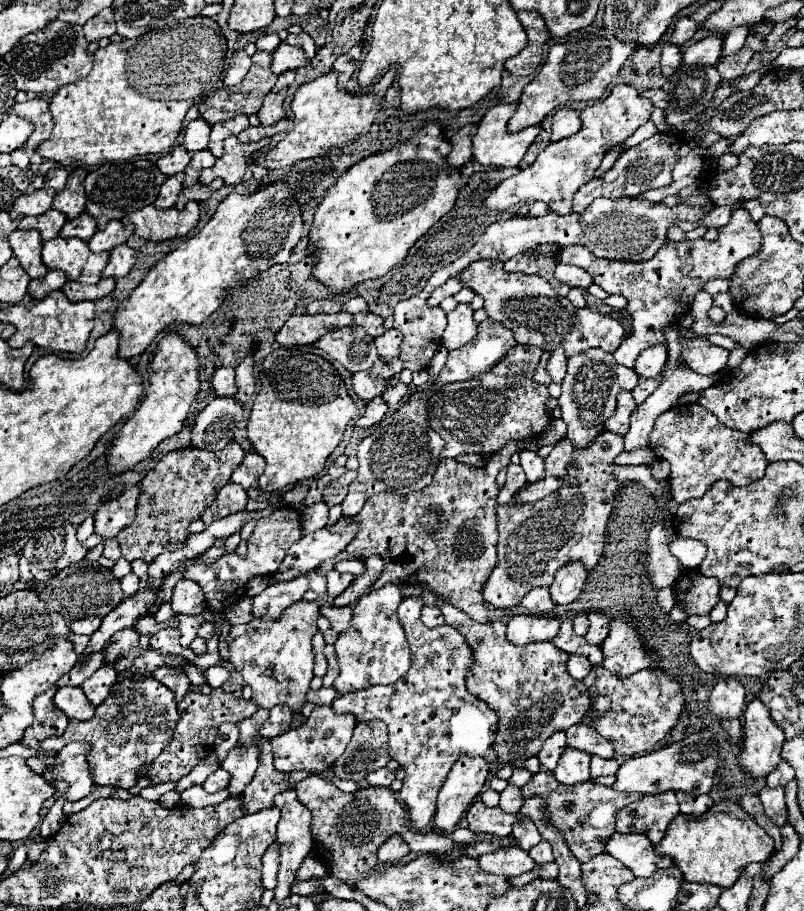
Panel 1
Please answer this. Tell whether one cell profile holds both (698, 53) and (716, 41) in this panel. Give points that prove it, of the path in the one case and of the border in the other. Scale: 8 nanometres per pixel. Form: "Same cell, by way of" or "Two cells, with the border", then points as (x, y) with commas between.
Same cell, by way of (707, 45)

